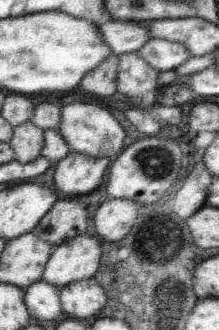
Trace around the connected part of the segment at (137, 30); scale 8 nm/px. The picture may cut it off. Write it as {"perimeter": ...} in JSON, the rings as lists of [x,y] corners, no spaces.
{"perimeter":[[[110,20],[100,23],[97,30],[111,53],[118,56],[138,51],[152,38],[147,27],[136,21]]]}

